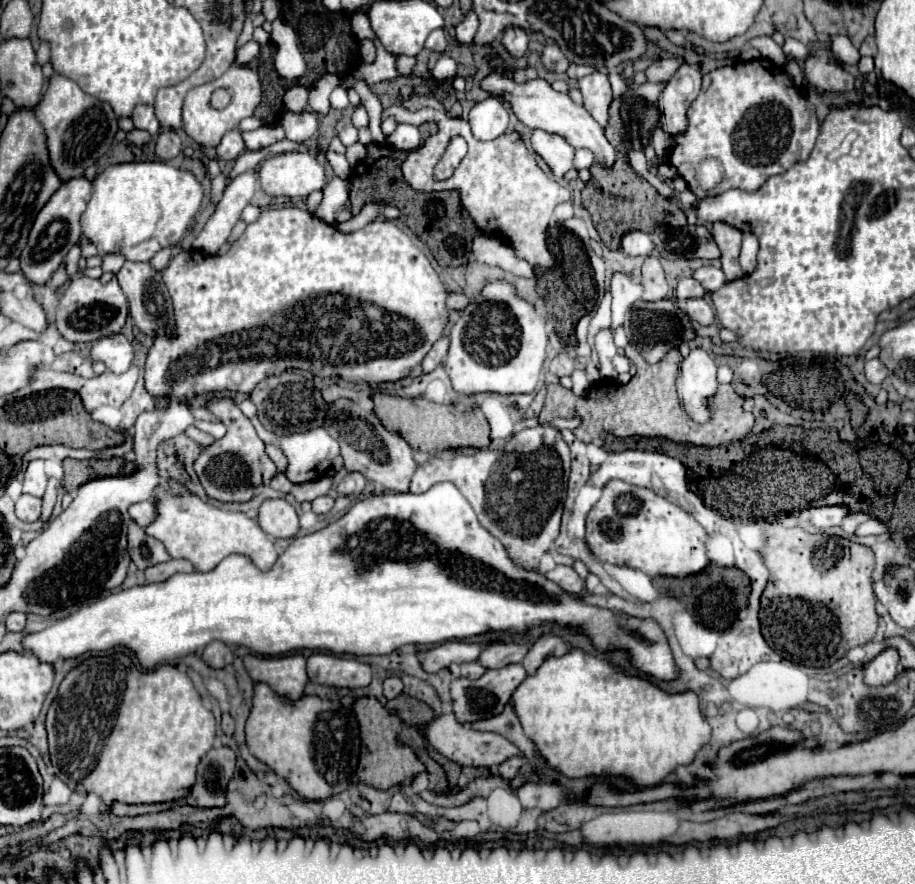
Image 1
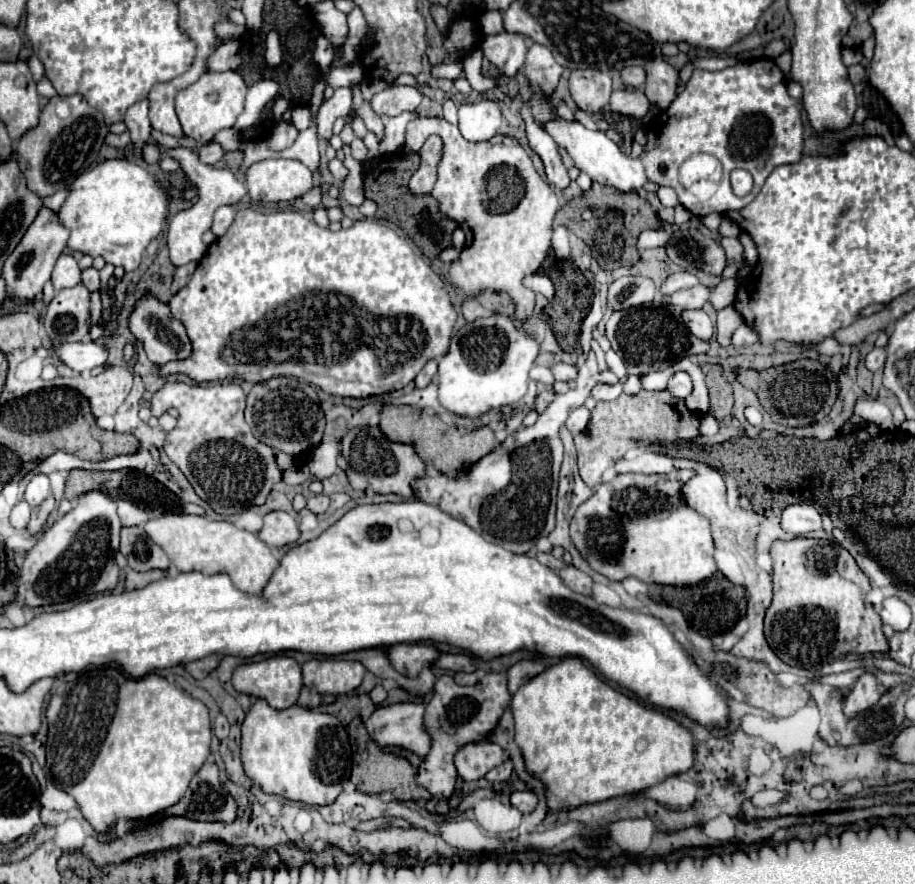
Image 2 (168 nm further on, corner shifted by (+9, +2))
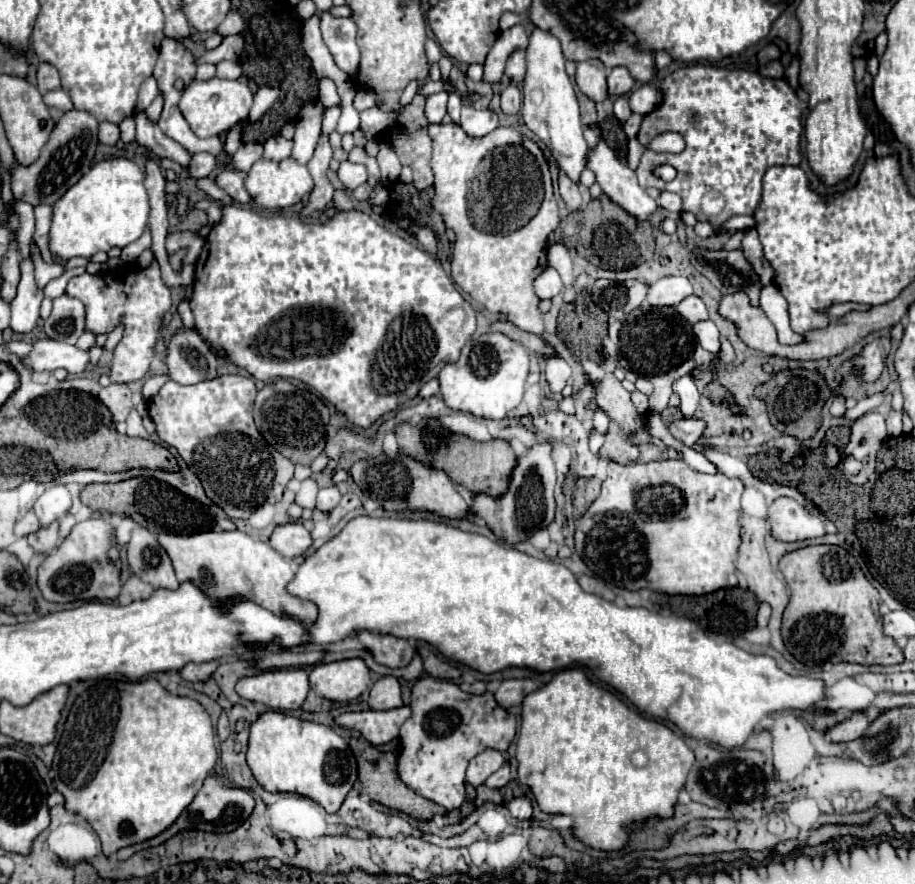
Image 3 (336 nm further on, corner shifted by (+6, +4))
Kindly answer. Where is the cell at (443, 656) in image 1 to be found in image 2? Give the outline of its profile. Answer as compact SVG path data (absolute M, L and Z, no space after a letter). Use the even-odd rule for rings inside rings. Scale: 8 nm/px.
M393 644L385 648L385 652L391 666L409 678L417 678L421 668L433 664L433 660L439 656L439 652L427 644Z

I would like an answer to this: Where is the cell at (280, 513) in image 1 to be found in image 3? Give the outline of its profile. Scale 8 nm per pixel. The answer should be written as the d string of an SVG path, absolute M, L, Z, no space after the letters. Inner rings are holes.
M288 522L288 524L280 524L274 528L272 536L270 536L270 544L286 558L294 558L304 554L310 544L310 532L302 526L302 522Z

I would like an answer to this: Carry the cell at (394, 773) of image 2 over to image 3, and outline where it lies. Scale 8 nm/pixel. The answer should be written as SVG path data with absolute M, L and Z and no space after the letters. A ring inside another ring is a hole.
M350 738L350 748L352 748L356 762L358 762L358 780L362 784L362 794L370 796L370 800L380 802L388 808L406 812L418 820L430 820L434 814L446 812L446 808L442 808L440 804L426 800L424 796L416 794L406 784L402 784L402 780L398 778L398 754L382 754L364 738Z

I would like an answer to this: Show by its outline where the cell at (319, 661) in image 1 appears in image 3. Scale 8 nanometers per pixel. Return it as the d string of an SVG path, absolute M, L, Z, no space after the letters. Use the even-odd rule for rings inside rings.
M362 658L316 664L310 670L310 688L328 700L348 702L358 698L370 682L370 670Z

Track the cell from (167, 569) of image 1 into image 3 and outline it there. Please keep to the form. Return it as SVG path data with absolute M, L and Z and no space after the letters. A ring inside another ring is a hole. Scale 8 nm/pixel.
M130 576L124 586L122 586L122 592L118 596L118 604L130 604L134 600L144 600L144 598L150 598L150 594L154 592L154 588L150 588L150 584L146 584L142 578L138 576Z

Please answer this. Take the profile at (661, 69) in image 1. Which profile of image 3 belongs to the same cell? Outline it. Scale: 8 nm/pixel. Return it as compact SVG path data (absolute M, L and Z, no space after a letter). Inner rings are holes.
M612 68L608 76L608 92L614 96L628 94L636 86L636 80L632 78L628 68Z

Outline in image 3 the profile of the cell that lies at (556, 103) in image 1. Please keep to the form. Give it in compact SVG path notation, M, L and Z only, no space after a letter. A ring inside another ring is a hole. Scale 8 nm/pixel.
M604 138L598 140L598 144L594 148L590 148L588 156L586 156L586 166L596 174L596 182L602 186L602 192L614 200L618 206L622 206L626 212L634 214L638 220L648 220L650 214L658 208L656 200L652 200L646 190L638 184L638 178L636 178L636 172L632 168L628 168L624 162L618 160L616 152L606 144Z

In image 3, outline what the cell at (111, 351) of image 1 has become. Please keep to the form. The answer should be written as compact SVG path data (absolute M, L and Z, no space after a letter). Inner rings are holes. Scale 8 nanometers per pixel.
M38 340L30 356L22 358L32 370L58 370L64 368L70 374L80 374L90 364L90 352L80 350L76 344L66 344L58 340Z

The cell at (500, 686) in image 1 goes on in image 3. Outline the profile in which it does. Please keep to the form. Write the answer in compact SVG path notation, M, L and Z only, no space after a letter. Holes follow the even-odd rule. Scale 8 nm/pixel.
M430 676L414 684L410 708L412 716L400 728L400 780L420 796L442 804L446 810L460 808L466 796L464 772L468 760L486 748L506 752L516 734L516 718L500 708L492 692L480 696L466 694L454 682Z

